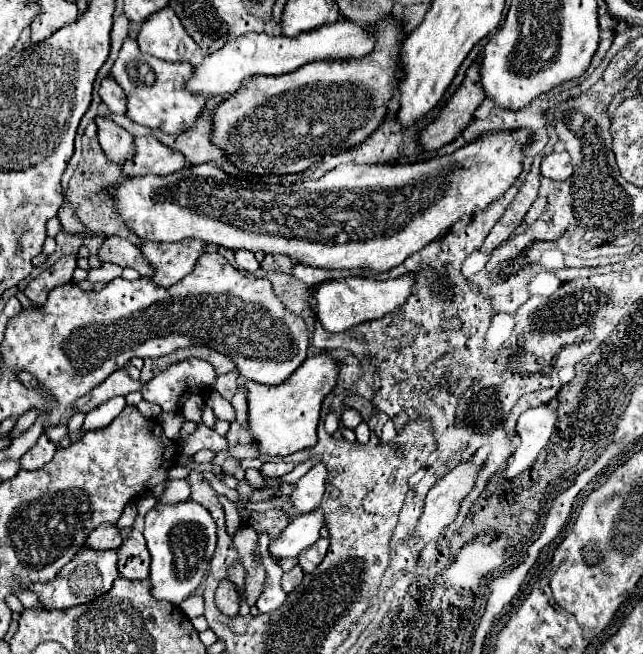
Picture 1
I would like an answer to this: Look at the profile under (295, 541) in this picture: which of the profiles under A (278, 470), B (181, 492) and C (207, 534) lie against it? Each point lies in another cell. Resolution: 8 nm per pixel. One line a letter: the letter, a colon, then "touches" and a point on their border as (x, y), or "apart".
A: apart
B: apart
C: apart

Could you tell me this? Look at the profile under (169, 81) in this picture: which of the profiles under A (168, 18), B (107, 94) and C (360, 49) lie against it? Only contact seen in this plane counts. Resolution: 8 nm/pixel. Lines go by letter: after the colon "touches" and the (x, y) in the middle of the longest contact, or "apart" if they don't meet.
A: touches (157, 57)
B: touches (122, 89)
C: touches (193, 91)

